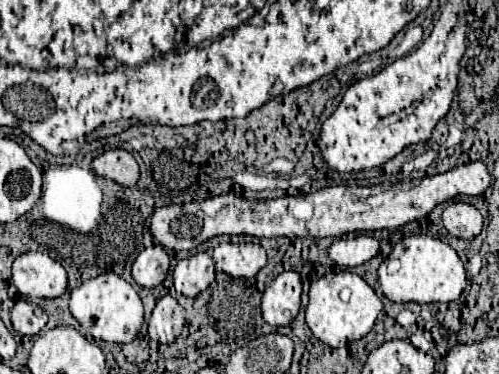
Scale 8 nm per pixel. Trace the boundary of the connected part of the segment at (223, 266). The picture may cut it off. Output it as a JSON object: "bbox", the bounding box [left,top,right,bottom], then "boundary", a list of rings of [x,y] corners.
{"bbox":[213,242,267,276],"boundary":[[[221,242],[213,248],[215,268],[229,276],[255,276],[267,262],[267,254],[261,244],[253,242]]]}

